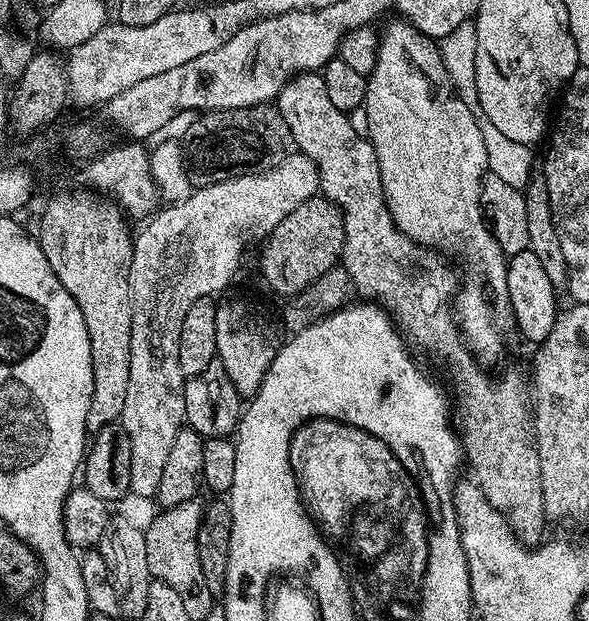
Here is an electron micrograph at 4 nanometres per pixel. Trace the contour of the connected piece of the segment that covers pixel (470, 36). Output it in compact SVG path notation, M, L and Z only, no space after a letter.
M470 21L459 25L455 33L440 40L439 46L443 57L443 69L447 69L455 93L461 98L463 105L471 109L471 117L475 117L479 125L479 133L483 133L483 146L487 149L488 174L507 181L507 185L524 189L529 184L529 176L535 171L533 155L529 152L532 151L530 144L511 141L500 129L495 129L495 125L487 121L487 113L483 113L483 105L479 105L479 89L475 89L475 53L479 53L476 22Z

